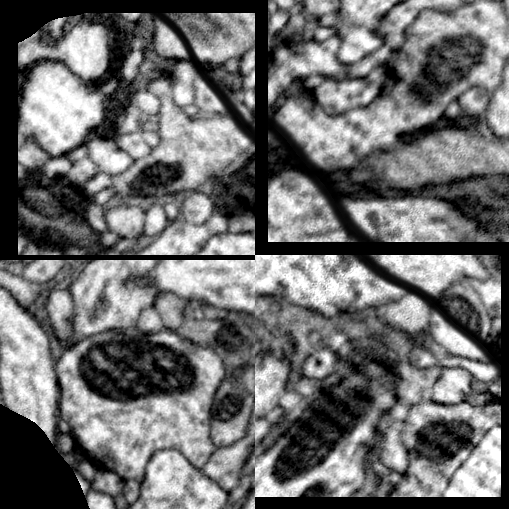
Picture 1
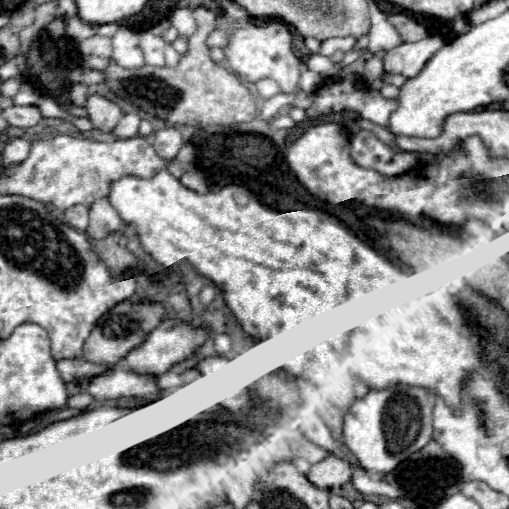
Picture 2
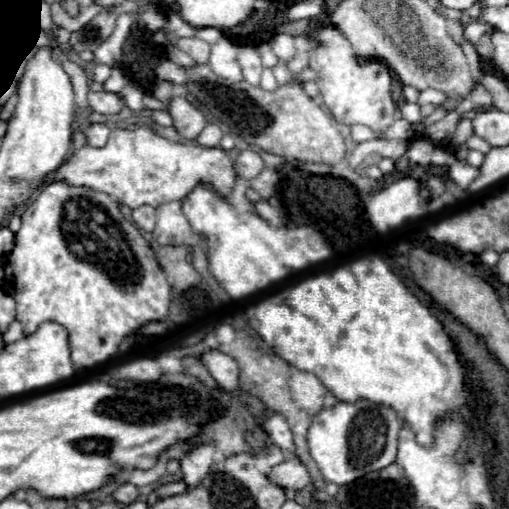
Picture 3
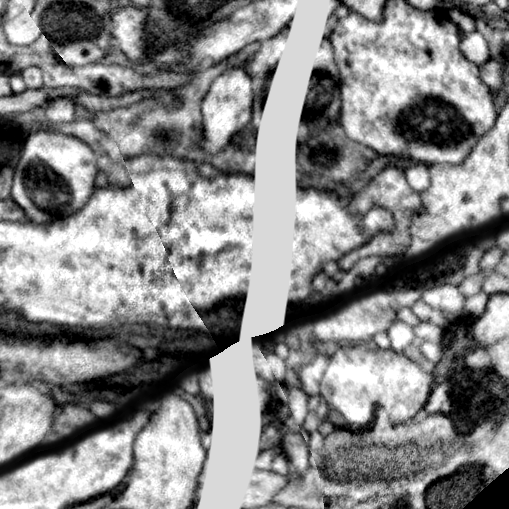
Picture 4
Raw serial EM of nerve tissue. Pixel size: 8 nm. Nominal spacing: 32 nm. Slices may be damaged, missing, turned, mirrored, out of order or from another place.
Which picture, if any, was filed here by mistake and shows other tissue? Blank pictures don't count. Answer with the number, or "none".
none

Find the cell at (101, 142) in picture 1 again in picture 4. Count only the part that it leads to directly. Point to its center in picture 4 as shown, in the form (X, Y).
(450, 299)

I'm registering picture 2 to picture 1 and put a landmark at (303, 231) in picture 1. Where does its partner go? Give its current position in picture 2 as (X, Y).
(251, 238)

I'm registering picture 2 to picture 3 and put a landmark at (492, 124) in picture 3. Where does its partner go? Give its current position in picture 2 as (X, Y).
(398, 57)

